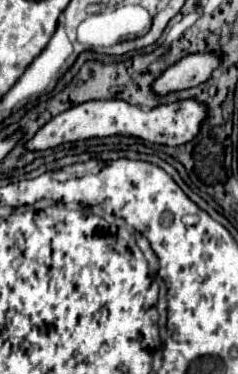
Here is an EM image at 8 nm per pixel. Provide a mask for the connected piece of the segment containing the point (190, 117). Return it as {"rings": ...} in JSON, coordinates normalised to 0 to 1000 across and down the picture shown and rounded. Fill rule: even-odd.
{"rings":[[[786,262],[744,267],[718,278],[668,278],[660,289],[609,294],[592,283],[559,283],[525,267],[374,267],[315,289],[273,294],[265,305],[231,310],[214,326],[197,326],[147,364],[122,374],[122,401],[197,401],[223,390],[248,390],[265,380],[315,380],[315,374],[366,374],[366,369],[441,369],[483,358],[525,364],[576,364],[651,385],[702,385],[702,390],[761,390],[803,380],[836,348],[845,332],[870,321],[870,278]]]}

